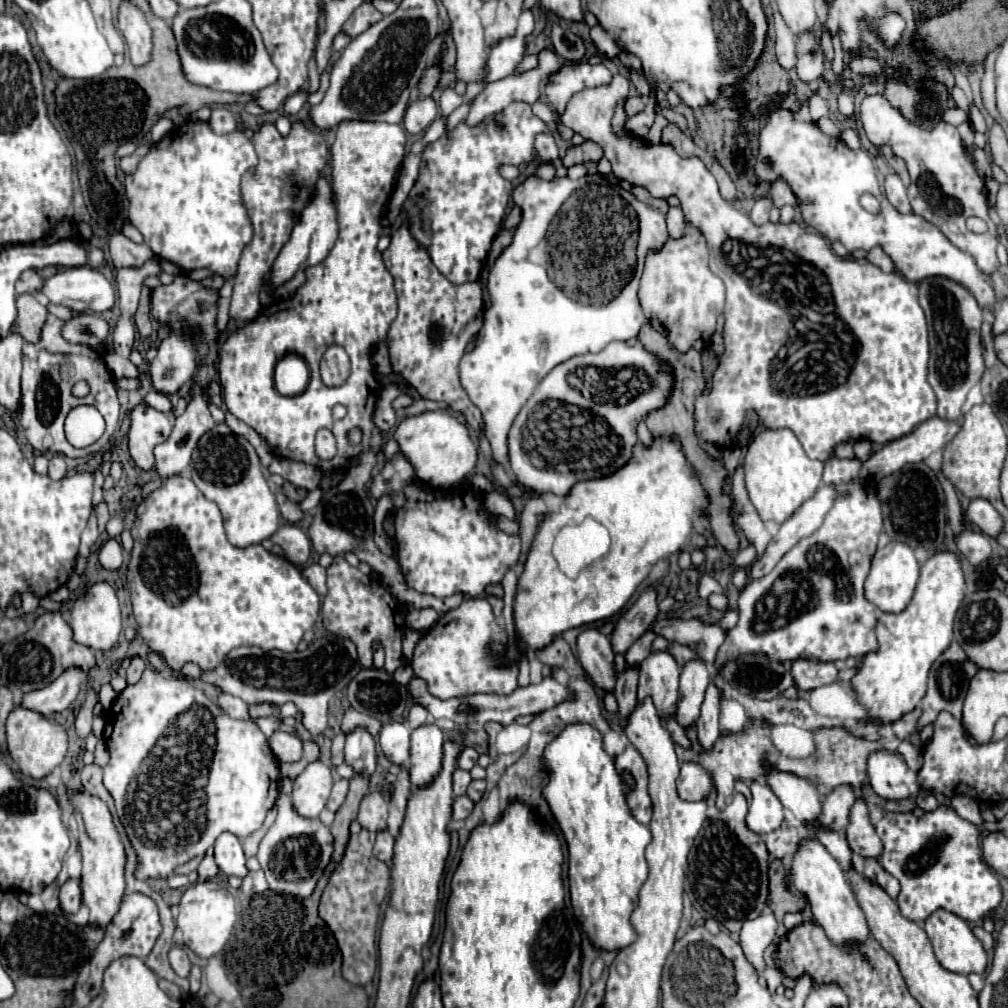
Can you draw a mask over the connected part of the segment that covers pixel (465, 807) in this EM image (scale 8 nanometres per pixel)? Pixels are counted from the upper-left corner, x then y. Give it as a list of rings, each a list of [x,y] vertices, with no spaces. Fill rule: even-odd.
[[[458,796],[454,800],[454,810],[452,810],[452,820],[466,820],[472,814],[474,802],[468,796]]]

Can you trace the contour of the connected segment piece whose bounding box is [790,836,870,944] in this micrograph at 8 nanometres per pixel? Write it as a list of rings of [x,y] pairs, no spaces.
[[[808,836],[808,838],[800,840],[798,850],[790,858],[790,878],[792,878],[790,884],[798,892],[808,896],[816,922],[824,928],[824,932],[828,934],[828,938],[832,942],[836,942],[836,944],[844,944],[850,940],[864,942],[868,938],[870,930],[868,930],[864,912],[856,902],[852,886],[848,884],[838,862],[828,854],[828,850],[824,850],[824,846],[816,838]]]

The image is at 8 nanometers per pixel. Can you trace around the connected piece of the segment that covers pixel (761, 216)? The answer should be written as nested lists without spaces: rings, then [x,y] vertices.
[[[760,198],[760,200],[754,204],[752,212],[750,212],[750,220],[752,220],[756,226],[766,224],[766,222],[768,222],[768,210],[770,210],[770,208],[772,208],[772,202],[770,202],[768,198]]]

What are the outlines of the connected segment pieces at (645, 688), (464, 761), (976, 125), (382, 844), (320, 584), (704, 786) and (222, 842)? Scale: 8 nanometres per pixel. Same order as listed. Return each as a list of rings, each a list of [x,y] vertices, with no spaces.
[[[654,652],[640,664],[640,684],[638,698],[652,698],[660,714],[674,714],[678,702],[678,676],[680,666],[676,658],[668,652]]]
[[[464,748],[460,758],[458,758],[458,768],[462,770],[472,770],[472,766],[478,762],[478,752],[474,748]]]
[[[970,104],[970,124],[972,124],[972,128],[978,130],[978,132],[984,132],[984,128],[986,128],[986,122],[984,122],[980,110],[976,108],[976,104]]]
[[[388,830],[384,832],[378,832],[378,838],[376,838],[376,844],[374,844],[374,856],[386,864],[390,864],[392,860],[392,848],[394,848],[394,838]]]
[[[320,564],[306,566],[302,574],[306,576],[306,580],[310,582],[310,586],[312,586],[320,596],[326,594],[326,570],[324,570]]]
[[[684,762],[678,778],[678,794],[684,800],[704,800],[714,790],[714,780],[702,764]]]
[[[222,832],[222,834],[216,838],[214,858],[216,858],[218,868],[220,868],[224,874],[228,874],[228,876],[244,878],[244,876],[248,874],[246,856],[244,856],[242,844],[240,844],[240,840],[238,840],[234,834],[230,834],[230,832]]]

